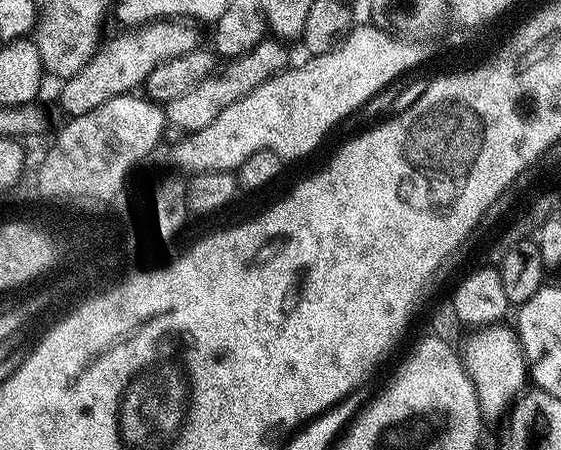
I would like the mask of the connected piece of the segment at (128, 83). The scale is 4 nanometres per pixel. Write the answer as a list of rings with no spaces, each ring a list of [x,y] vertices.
[[[161,19],[148,24],[120,31],[117,37],[103,42],[96,54],[78,71],[78,75],[67,78],[60,89],[60,109],[69,118],[85,115],[102,103],[109,102],[115,96],[131,94],[139,90],[144,80],[166,59],[176,59],[186,51],[201,44],[200,33],[195,24],[184,19]]]

